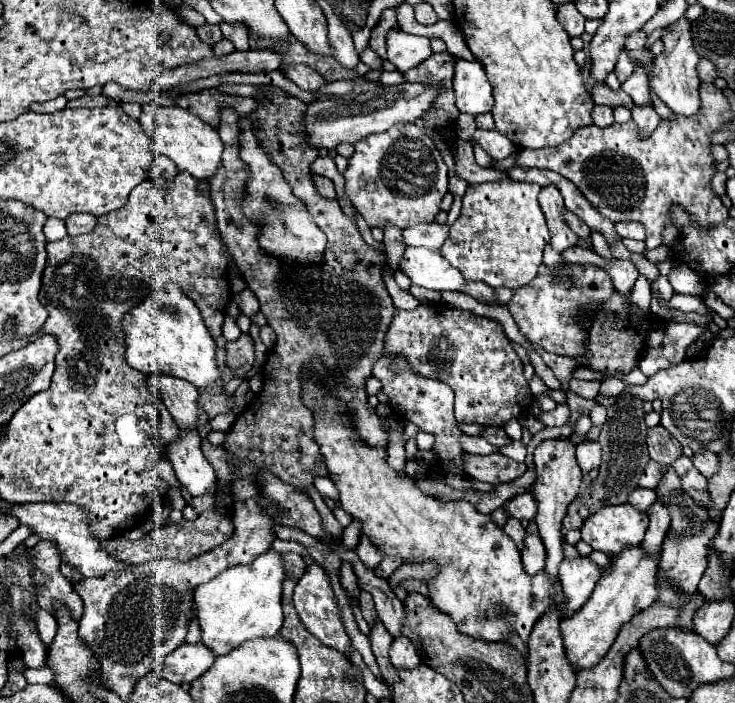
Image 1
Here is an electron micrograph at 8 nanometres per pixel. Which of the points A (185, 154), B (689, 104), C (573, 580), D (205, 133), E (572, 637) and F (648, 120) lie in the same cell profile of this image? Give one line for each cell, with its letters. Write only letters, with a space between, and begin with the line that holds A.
A D
B
C
E
F

